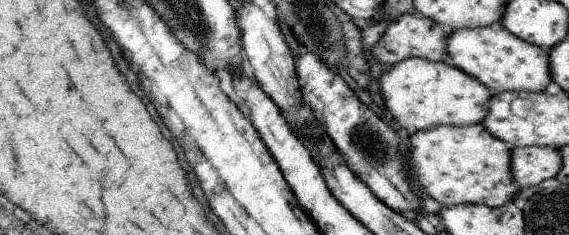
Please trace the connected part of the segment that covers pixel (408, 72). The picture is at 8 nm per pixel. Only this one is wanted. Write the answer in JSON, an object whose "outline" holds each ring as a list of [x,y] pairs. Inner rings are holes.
{"outline":[[[407,58],[387,68],[379,78],[381,98],[387,112],[401,128],[427,130],[436,126],[471,126],[482,124],[493,95],[490,88],[481,84],[461,69],[448,62],[433,62],[424,58]]]}

